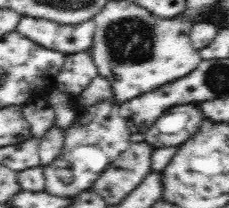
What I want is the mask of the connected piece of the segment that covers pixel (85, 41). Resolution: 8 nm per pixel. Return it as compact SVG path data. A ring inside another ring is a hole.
M23 16L17 24L16 31L46 49L58 50L68 55L72 52L89 51L96 26L93 19L74 25L63 25L44 18Z

